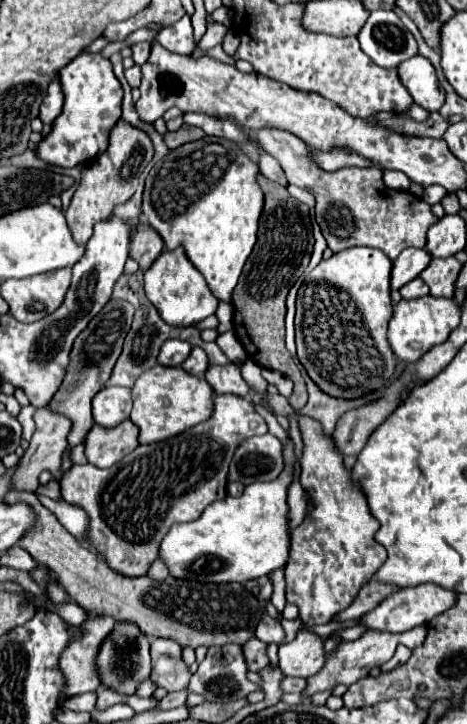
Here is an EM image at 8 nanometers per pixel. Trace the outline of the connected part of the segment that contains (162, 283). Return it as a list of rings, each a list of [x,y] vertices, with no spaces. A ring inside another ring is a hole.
[[[175,249],[171,253],[163,251],[157,257],[157,261],[145,271],[145,293],[147,293],[147,299],[159,311],[159,315],[163,317],[163,321],[175,327],[193,327],[205,317],[213,315],[219,305],[219,301],[207,289],[203,275],[191,265],[191,261],[187,261],[187,255],[183,253],[183,249]]]

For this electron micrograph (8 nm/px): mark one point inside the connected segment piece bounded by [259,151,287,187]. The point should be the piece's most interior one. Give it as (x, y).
(269, 167)

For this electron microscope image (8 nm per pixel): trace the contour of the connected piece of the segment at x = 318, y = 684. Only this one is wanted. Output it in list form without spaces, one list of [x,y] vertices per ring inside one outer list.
[[[415,627],[415,629],[409,629],[409,631],[405,631],[405,633],[375,633],[373,629],[369,629],[369,631],[367,631],[363,637],[359,637],[357,641],[341,643],[339,649],[327,657],[325,667],[323,667],[317,675],[313,675],[313,677],[307,679],[309,683],[307,683],[305,695],[313,695],[313,693],[317,693],[317,691],[333,689],[333,687],[339,685],[339,683],[351,685],[351,683],[355,683],[355,681],[367,677],[373,667],[381,667],[383,663],[387,663],[387,661],[393,657],[397,645],[405,645],[405,647],[409,647],[409,649],[415,649],[415,647],[423,645],[425,637],[427,637],[427,627]]]

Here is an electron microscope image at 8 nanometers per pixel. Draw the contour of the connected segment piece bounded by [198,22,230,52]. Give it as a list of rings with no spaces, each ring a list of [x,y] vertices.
[[[207,23],[207,29],[198,45],[203,52],[207,52],[215,45],[221,44],[225,35],[230,31],[220,23]]]

